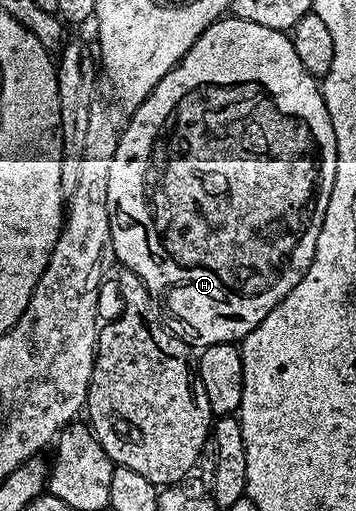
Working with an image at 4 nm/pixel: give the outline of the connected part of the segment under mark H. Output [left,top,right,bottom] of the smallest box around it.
[107,18,337,345]

